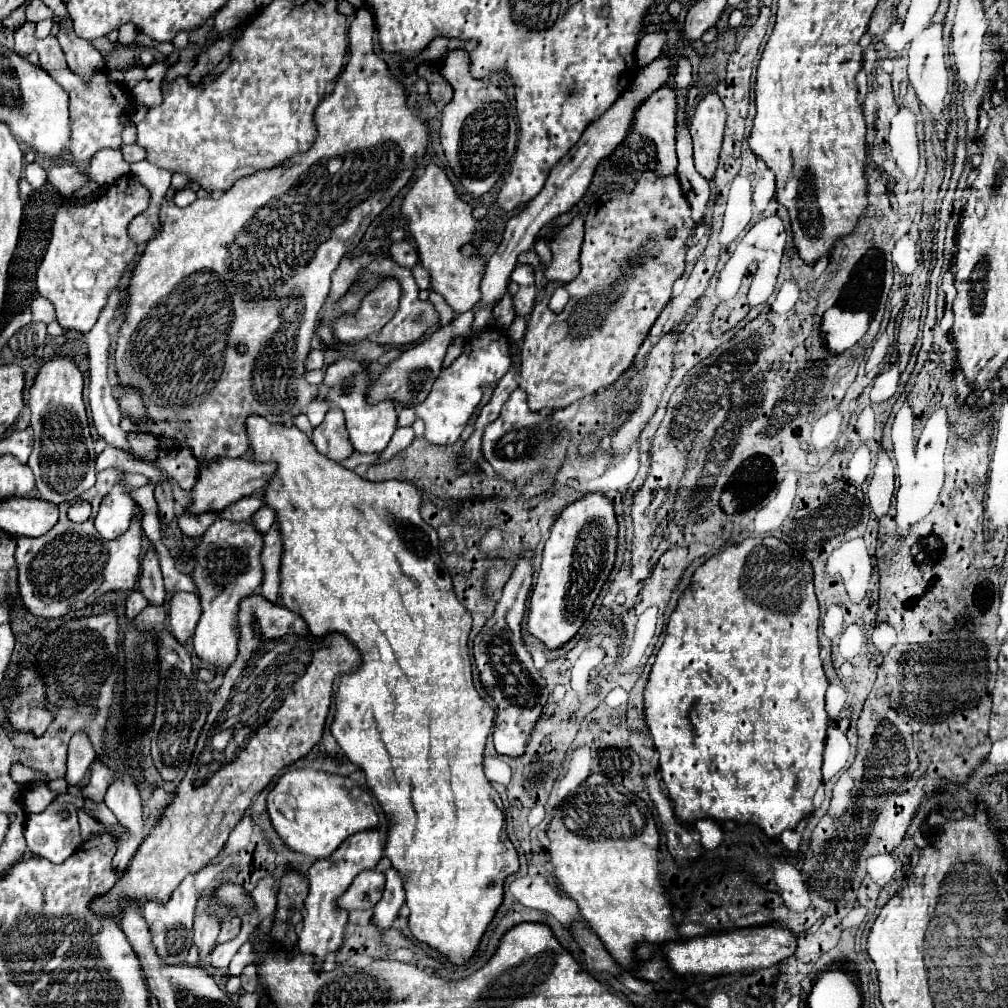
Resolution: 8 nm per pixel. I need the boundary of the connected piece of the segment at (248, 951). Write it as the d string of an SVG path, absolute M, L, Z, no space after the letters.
M247 940L247 942L239 948L239 952L233 956L231 964L229 964L229 972L231 972L231 976L241 974L241 972L243 972L243 968L245 968L247 964L251 964L251 962L255 962L255 954L253 954L251 940Z

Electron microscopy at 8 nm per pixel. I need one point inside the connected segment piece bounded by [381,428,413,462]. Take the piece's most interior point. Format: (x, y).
(402, 439)

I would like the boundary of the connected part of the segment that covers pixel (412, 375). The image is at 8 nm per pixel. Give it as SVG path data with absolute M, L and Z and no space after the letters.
M473 310L471 312L463 312L463 314L455 314L451 324L437 328L433 332L433 336L427 338L425 342L419 342L419 344L407 348L397 360L393 360L389 364L389 368L383 374L377 376L375 388L371 388L371 400L383 400L383 396L387 396L393 402L401 400L405 406L411 400L423 400L423 396L427 396L427 390L431 390L431 384L435 382L435 376L439 376L441 364L445 360L447 348L451 346L451 340L467 338L471 334L471 328L473 328L473 318L475 318Z

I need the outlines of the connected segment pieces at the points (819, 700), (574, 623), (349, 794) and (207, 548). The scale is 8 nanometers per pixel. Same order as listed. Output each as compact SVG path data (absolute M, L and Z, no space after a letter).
M747 538L711 556L703 566L695 570L695 574L691 576L691 584L681 594L677 608L669 618L667 636L651 668L651 676L645 690L647 728L659 752L659 770L663 774L663 784L669 792L669 798L673 798L677 804L675 814L679 816L679 820L687 820L689 824L699 818L737 820L743 824L753 820L765 830L769 838L777 838L783 830L787 828L793 830L801 818L813 812L813 796L817 792L817 786L821 784L821 754L827 728L827 712L825 712L827 678L819 658L817 626L819 626L819 604L813 592L811 562L783 540Z
M589 494L589 496L569 504L561 512L561 516L555 520L555 524L551 528L551 536L547 538L545 548L543 548L543 562L541 562L537 582L533 586L533 594L531 594L531 602L529 602L529 620L527 620L529 632L535 638L539 638L541 642L545 642L547 648L555 650L555 648L563 646L585 622L601 586L605 584L605 580L613 568L615 548L617 548L617 520L615 520L613 504L609 500L605 500L603 494Z
M307 768L287 770L277 780L275 788L267 794L267 812L275 832L281 836L285 846L297 854L313 858L327 858L351 834L379 826L379 814L371 792L347 776L335 776Z
M217 520L215 534L203 534L199 546L195 548L195 570L191 578L201 598L201 620L193 636L193 646L195 654L209 666L215 666L219 672L225 672L237 658L239 604L243 598L251 596L263 580L263 570L259 568L259 548L263 548L263 536L251 528L251 522L247 524L231 520Z

